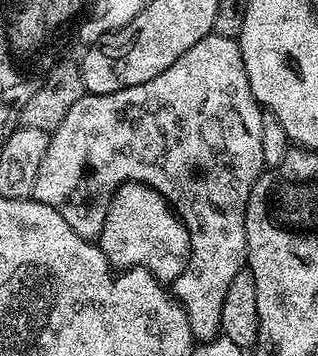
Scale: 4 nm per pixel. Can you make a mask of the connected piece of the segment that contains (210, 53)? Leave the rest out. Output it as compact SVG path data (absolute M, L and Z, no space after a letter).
M211 32L205 39L193 43L169 71L161 71L157 79L149 79L149 83L137 83L137 87L125 87L121 91L112 93L87 93L73 107L69 107L69 115L61 119L61 123L51 133L49 151L45 151L45 159L41 162L41 171L37 171L37 183L35 184L34 200L45 203L77 231L77 235L88 239L98 238L99 232L105 224L106 212L114 197L114 193L127 182L154 186L164 199L174 210L180 220L186 222L189 237L189 247L187 265L181 271L181 275L173 282L173 296L180 305L187 311L187 318L191 324L192 334L196 338L211 337L214 333L220 332L221 323L221 303L225 303L225 290L233 280L233 275L241 271L247 264L247 236L245 235L245 215L247 214L247 204L249 195L257 183L257 179L265 172L262 159L261 135L262 123L265 116L264 110L256 101L253 91L249 87L249 79L245 75L245 63L239 50L239 42L233 37L222 37L215 32Z

